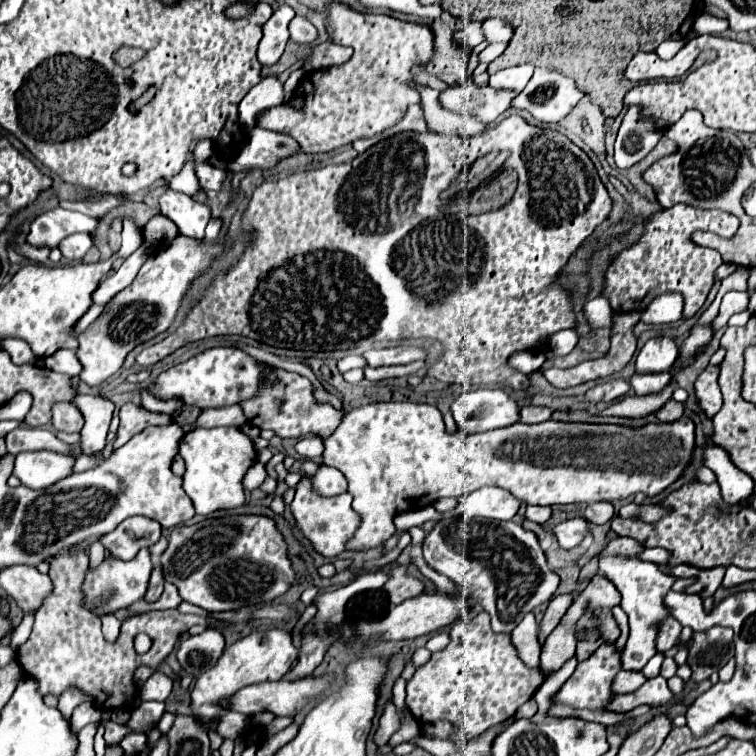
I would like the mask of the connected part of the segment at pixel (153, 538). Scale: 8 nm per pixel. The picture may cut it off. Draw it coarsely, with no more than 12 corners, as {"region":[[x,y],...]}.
{"region":[[130,518],[100,542],[112,556],[132,560],[158,542],[162,526]]}

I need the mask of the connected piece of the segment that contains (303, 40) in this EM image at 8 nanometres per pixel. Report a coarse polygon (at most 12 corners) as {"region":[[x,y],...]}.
{"region":[[294,16],[290,40],[312,44],[316,28],[304,16]]}

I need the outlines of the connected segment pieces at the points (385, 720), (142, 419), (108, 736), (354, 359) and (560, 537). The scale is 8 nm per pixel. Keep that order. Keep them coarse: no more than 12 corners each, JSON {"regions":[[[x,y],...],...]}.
{"regions":[[[388,702],[380,728],[374,734],[376,744],[386,744],[400,728],[401,714]],[[138,404],[120,408],[114,450],[146,426],[168,426],[168,414],[152,414]],[[105,722],[106,744],[120,743],[126,734],[127,726]],[[346,356],[340,360],[340,372],[364,368],[362,356]],[[570,520],[550,532],[562,548],[574,548],[588,534],[586,520]]]}

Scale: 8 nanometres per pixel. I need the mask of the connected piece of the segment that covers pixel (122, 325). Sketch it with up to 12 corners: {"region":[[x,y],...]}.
{"region":[[160,246],[80,336],[82,380],[98,386],[164,332],[192,278],[224,246]]}

